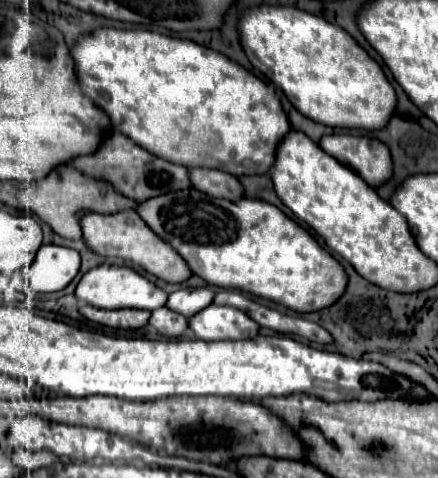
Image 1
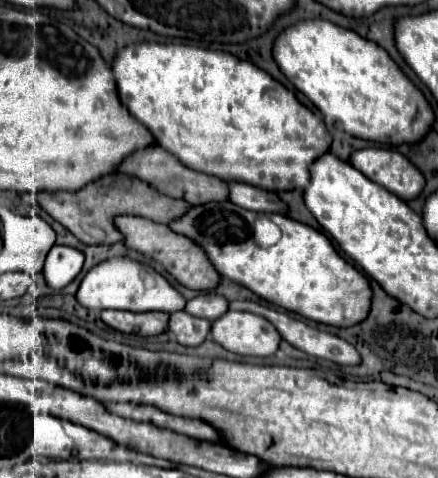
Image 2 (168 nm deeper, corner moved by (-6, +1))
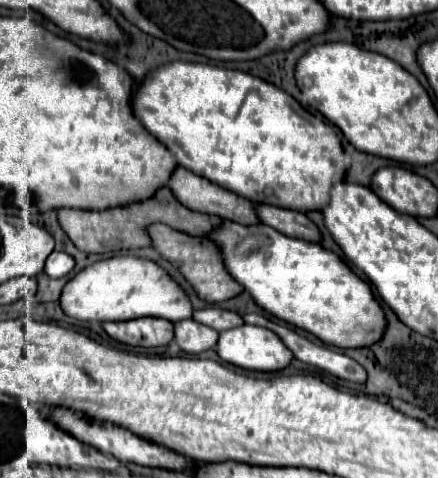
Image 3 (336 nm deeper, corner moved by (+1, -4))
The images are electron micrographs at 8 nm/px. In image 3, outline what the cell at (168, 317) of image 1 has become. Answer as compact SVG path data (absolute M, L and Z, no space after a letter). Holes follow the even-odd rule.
M192 318L174 322L174 342L188 354L200 354L204 350L210 350L216 346L218 332L198 324Z

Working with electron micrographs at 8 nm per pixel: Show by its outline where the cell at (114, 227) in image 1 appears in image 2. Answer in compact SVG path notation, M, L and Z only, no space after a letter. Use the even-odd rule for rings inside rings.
M127 215L117 217L115 225L125 235L125 245L127 247L137 249L137 251L145 253L147 257L153 257L155 261L159 261L187 289L211 291L219 285L221 275L217 273L217 269L213 267L213 263L209 261L205 251L199 245L195 245L189 237L183 237L183 235L171 231L167 225L155 223L155 221L145 219L145 217L127 217Z

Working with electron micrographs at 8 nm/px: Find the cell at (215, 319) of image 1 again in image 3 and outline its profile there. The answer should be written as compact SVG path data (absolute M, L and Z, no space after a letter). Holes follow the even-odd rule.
M242 324L242 326L220 332L216 352L228 364L234 364L246 370L262 370L262 372L282 370L292 360L292 352L280 342L280 338L276 338L276 334L272 334L272 330L252 326L252 324Z

